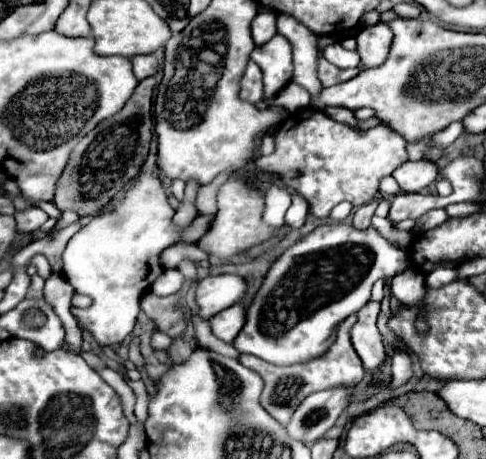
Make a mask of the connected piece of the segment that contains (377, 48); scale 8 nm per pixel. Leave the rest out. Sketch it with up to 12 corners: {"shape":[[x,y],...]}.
{"shape":[[383,22],[361,28],[355,38],[365,68],[389,56],[393,30]]}

